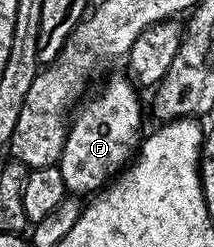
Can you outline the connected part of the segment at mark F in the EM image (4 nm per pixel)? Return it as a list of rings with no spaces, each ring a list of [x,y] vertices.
[[[125,74],[114,75],[103,85],[99,95],[83,98],[73,112],[62,156],[56,164],[71,196],[90,197],[101,192],[135,158],[144,138],[138,93],[139,88]]]

